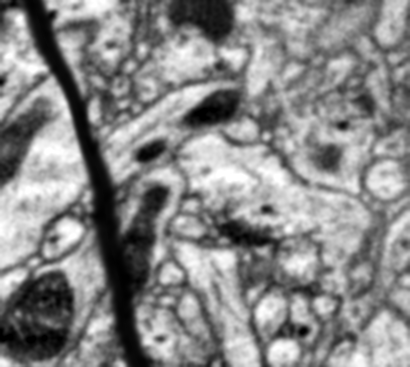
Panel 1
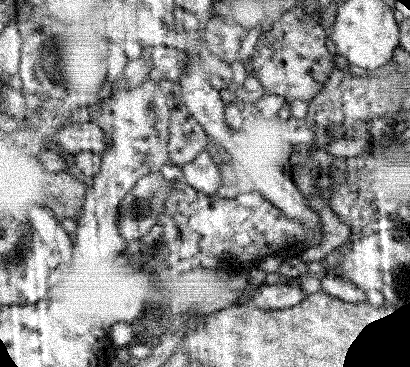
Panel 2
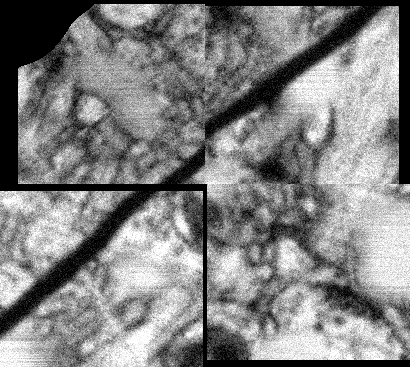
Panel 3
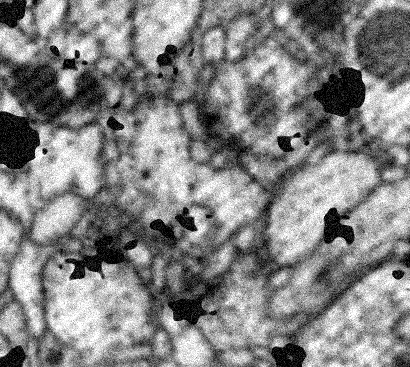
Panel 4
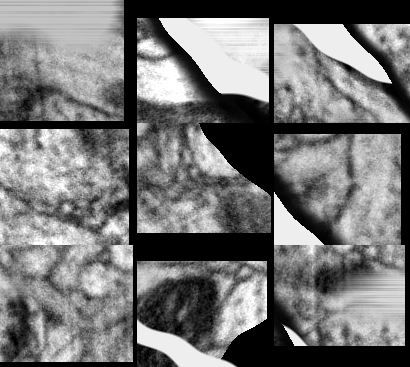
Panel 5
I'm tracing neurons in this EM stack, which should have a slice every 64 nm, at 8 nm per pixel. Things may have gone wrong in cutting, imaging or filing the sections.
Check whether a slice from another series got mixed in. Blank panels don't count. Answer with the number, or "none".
4

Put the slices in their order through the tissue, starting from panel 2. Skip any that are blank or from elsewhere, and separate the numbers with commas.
2, 3, 1, 5

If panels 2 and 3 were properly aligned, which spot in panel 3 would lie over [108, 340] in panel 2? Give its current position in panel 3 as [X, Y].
[330, 289]

